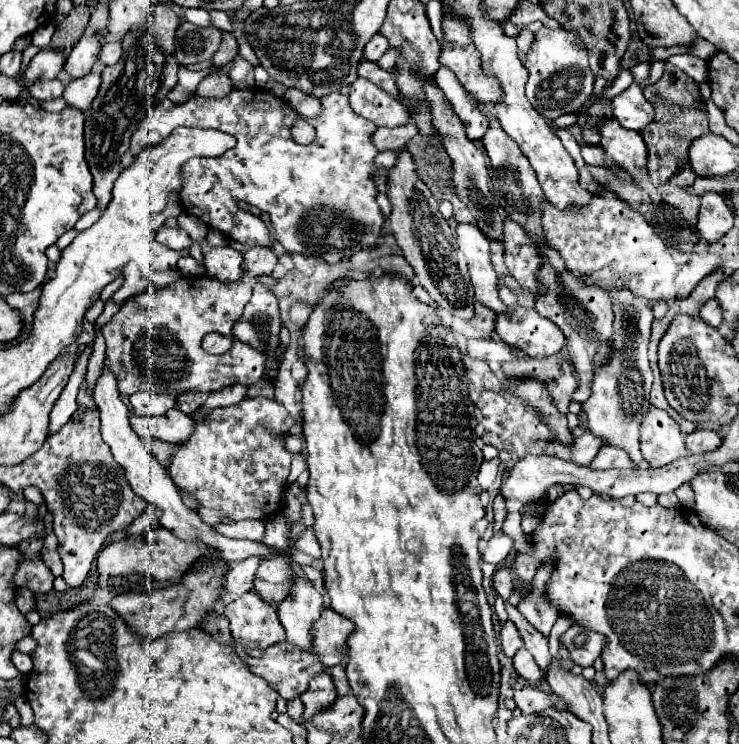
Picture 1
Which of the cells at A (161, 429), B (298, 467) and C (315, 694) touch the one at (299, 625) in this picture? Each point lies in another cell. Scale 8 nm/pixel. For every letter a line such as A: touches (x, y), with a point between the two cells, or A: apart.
A: apart
B: apart
C: apart

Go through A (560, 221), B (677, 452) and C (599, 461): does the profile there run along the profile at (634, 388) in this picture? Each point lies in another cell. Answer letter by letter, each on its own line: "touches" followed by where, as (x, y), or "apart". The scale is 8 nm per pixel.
A: touches (632, 293)
B: touches (640, 432)
C: touches (623, 450)

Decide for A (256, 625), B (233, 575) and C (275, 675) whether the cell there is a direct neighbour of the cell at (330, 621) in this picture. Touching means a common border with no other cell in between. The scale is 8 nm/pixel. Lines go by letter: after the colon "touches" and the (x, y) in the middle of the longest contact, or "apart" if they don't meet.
A: apart
B: apart
C: touches (322, 662)

